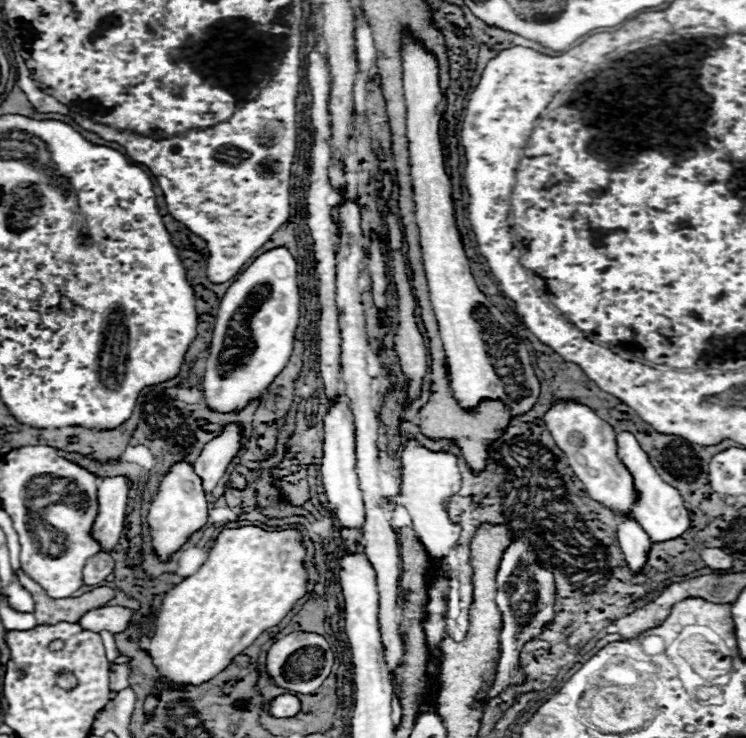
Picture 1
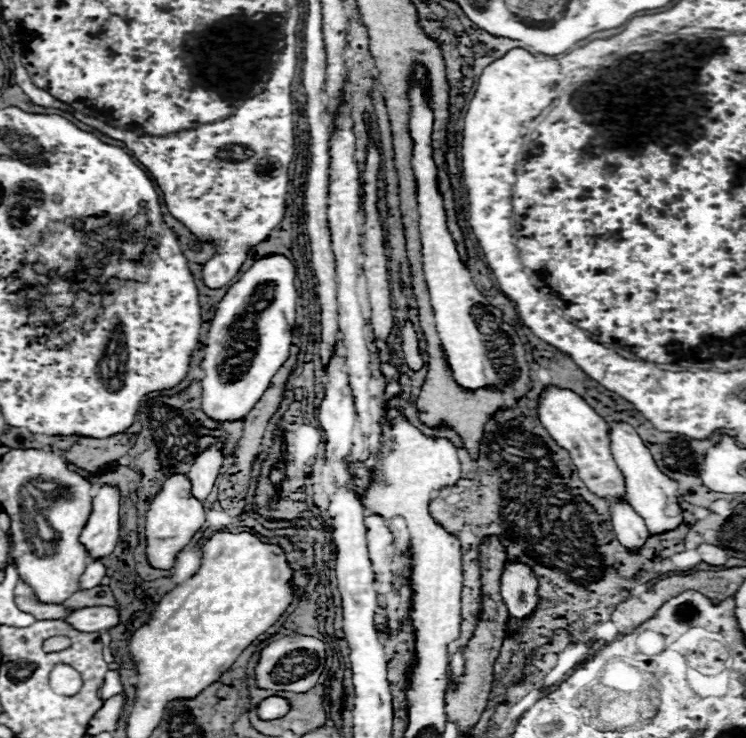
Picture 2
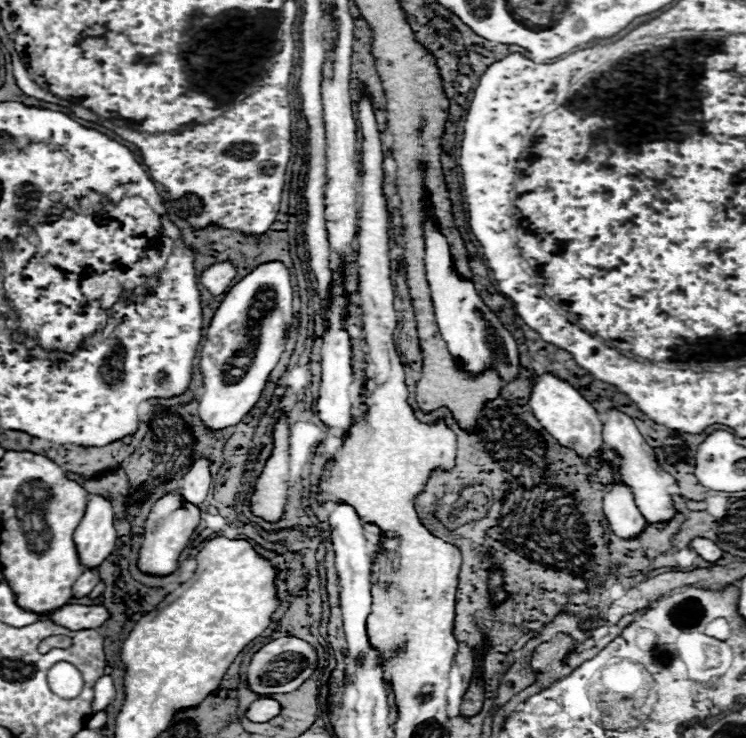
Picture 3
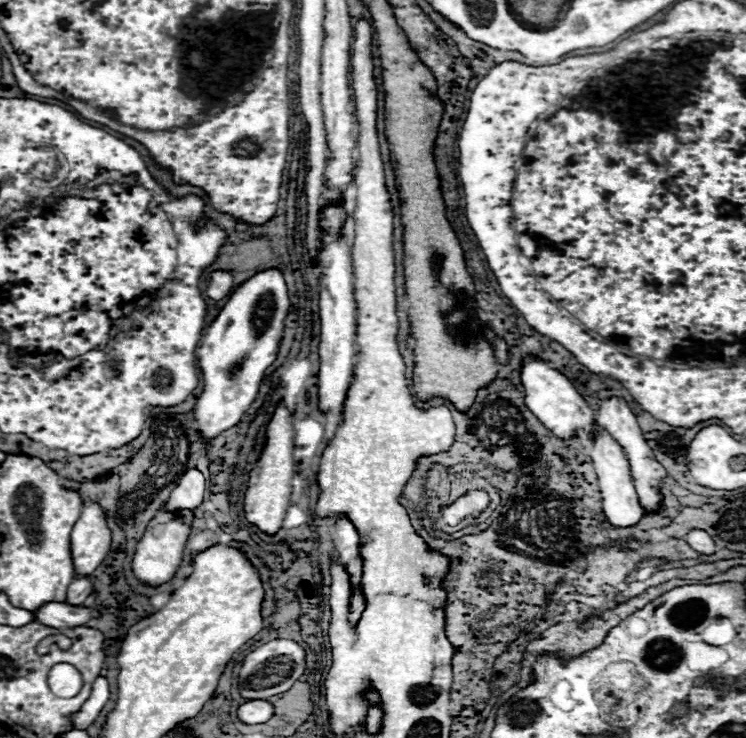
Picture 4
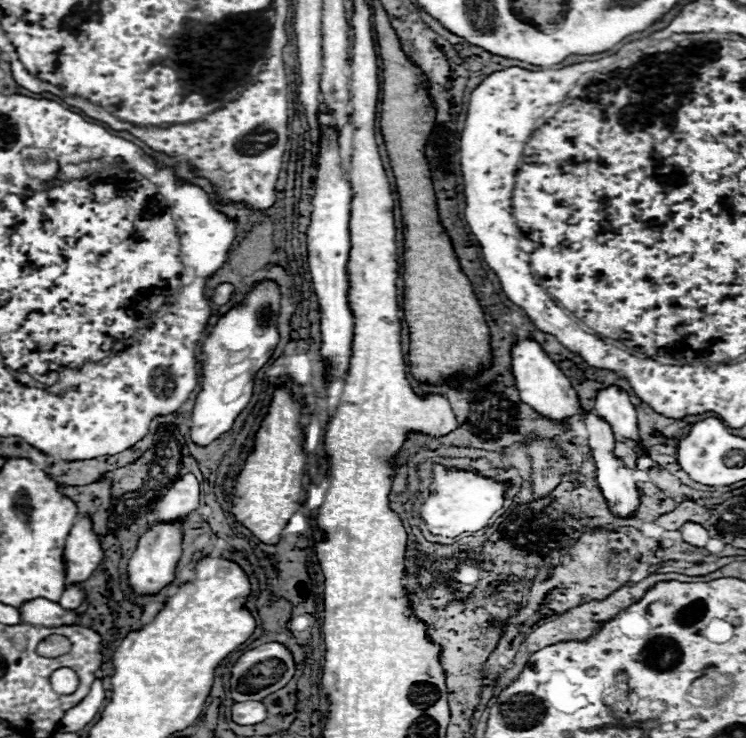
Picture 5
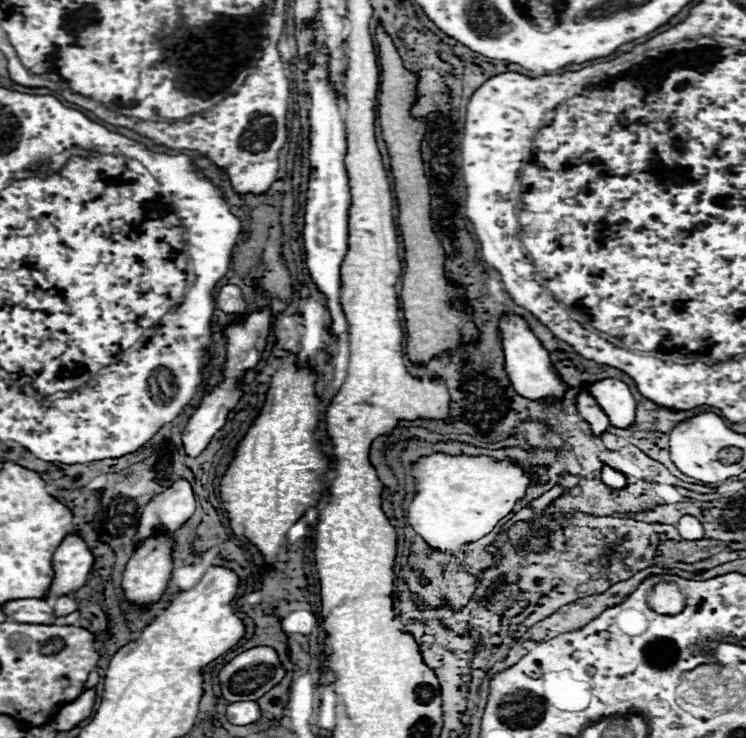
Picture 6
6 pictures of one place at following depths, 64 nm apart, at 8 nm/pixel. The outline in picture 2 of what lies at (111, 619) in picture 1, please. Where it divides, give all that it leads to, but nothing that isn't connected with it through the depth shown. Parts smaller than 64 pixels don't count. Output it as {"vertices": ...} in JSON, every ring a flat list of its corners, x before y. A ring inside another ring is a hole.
{"vertices":[[90,606,90,608,76,608,68,618,68,624,82,632,98,632,118,624,118,610,112,606]]}

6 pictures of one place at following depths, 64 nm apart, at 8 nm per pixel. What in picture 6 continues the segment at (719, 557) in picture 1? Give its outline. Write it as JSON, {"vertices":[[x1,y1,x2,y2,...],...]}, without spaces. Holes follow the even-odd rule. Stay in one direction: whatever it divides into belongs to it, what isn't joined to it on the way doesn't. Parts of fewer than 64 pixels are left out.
{"vertices":[[684,514,684,516,676,522,676,528,678,528,678,534,680,534,682,538,686,538,686,540,700,540,700,538,704,538,704,528,702,528,702,524,700,524,694,516,690,516,690,514]]}

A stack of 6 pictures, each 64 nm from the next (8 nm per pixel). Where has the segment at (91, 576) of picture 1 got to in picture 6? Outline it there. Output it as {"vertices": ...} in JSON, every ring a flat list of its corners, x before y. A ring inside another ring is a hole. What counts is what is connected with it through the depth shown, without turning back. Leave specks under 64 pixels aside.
{"vertices":[[60,596,52,604,54,604,54,616,56,618,64,618,76,610,76,602,70,600,70,596]]}

